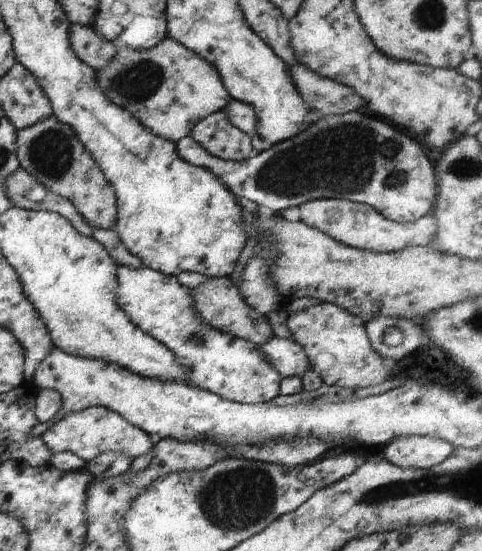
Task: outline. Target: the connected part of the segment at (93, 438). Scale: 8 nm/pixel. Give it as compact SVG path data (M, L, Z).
M92 406L73 414L67 414L62 423L49 427L40 437L52 453L69 451L86 462L99 454L109 452L121 452L134 459L145 456L155 445L151 436L144 430L129 424L127 420L121 418L119 413L100 406Z

